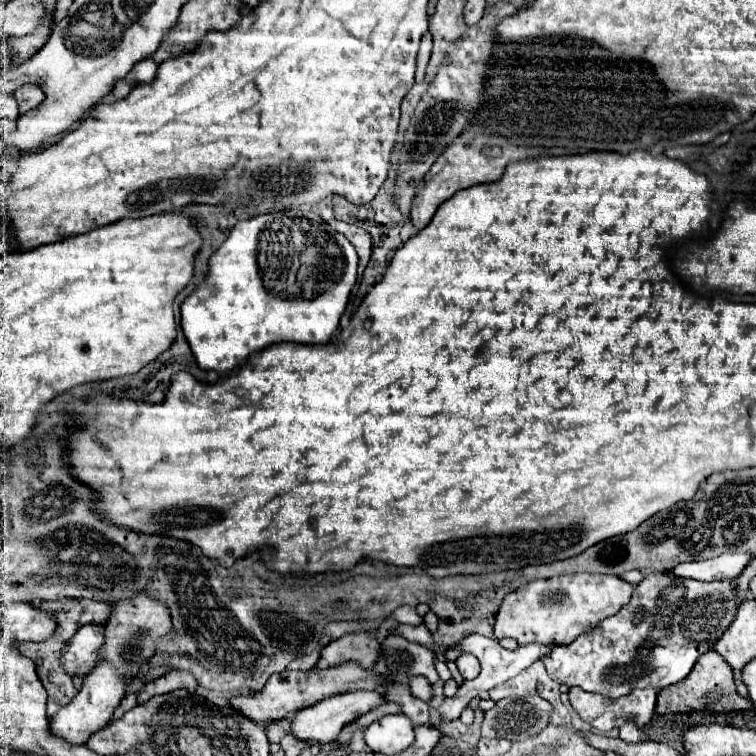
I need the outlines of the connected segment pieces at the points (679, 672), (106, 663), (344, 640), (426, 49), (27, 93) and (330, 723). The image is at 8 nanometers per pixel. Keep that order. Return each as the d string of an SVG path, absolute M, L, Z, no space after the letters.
M669 572L649 574L643 582L635 586L635 594L627 606L623 606L615 616L605 618L593 632L581 634L575 642L567 646L555 646L549 654L541 658L547 668L547 674L559 682L571 686L579 686L585 692L597 692L607 698L621 698L635 688L653 686L657 690L667 688L675 682L681 682L697 662L697 658L711 650L721 634L729 628L737 612L737 594L735 580L685 580L671 578Z
M137 594L133 600L115 604L109 622L105 624L105 644L101 662L83 680L81 692L51 718L49 732L53 736L63 738L67 744L85 744L91 734L101 730L113 718L115 708L125 696L129 680L135 674L139 674L141 666L147 664L147 660L155 654L157 638L165 636L169 630L171 630L171 616L167 612L167 606L143 594Z
M367 632L345 634L335 642L329 642L321 650L317 668L331 668L345 662L357 662L361 668L371 668L379 656L379 640L371 638Z
M430 32L425 33L420 42L420 48L417 56L417 69L415 73L415 81L422 82L425 76L427 64L430 59L433 46L432 36Z
M21 86L21 88L15 90L15 98L19 102L21 114L25 114L25 112L33 110L35 106L39 106L43 102L45 94L43 94L43 90L39 86Z
M359 690L359 692L347 692L347 694L337 694L337 696L331 696L311 708L303 708L299 712L295 712L293 720L291 720L291 736L297 738L299 742L319 742L319 744L327 744L331 740L335 740L341 732L343 726L347 726L349 722L357 720L359 716L367 714L369 710L377 708L379 704L383 704L385 698L377 692L365 692L365 690Z

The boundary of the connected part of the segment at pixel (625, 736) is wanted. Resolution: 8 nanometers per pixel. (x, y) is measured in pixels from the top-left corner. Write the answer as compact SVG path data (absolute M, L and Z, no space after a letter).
M625 724L621 730L619 730L619 738L623 740L623 742L627 742L627 744L633 744L633 742L639 742L639 740L643 740L643 732L641 732L641 728L637 728L635 724Z

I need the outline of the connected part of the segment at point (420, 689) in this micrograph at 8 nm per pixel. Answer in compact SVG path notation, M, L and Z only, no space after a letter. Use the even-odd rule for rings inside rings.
M415 676L415 678L411 680L409 688L411 688L411 692L413 692L417 698L421 698L421 700L425 700L425 702L429 702L429 700L433 698L431 684L429 684L427 678L423 678L423 676Z

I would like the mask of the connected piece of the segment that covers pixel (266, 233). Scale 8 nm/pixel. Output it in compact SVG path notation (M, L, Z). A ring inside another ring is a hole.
M285 210L285 212L269 212L269 214L261 214L243 222L237 222L235 228L231 230L229 238L221 244L221 248L211 256L209 260L209 274L205 278L205 284L201 284L191 296L185 298L183 306L181 306L181 328L185 332L185 338L197 358L199 368L203 370L215 370L215 372L231 372L235 370L249 354L253 354L255 350L263 350L269 344L275 342L299 342L299 344L325 344L329 342L331 334L337 330L339 326L339 318L345 312L351 288L357 282L357 254L355 248L347 242L347 238L335 230L329 228L329 224L307 210Z

